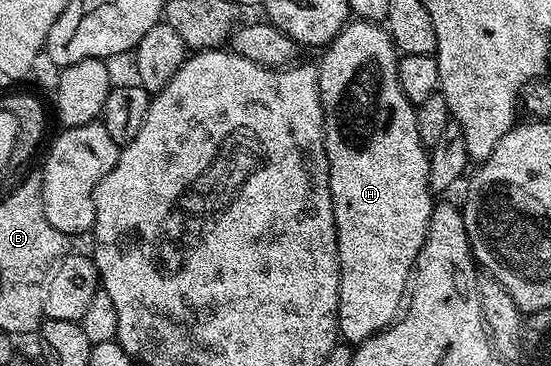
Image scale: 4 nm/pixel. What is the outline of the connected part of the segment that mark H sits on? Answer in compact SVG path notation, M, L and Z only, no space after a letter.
M361 20L347 21L336 37L321 51L322 62L318 67L318 91L322 101L322 127L326 129L326 155L328 156L328 172L330 173L330 195L332 196L332 212L338 237L338 332L347 343L357 344L368 340L373 334L379 334L399 317L412 282L414 262L418 259L420 248L426 239L430 217L436 205L436 198L429 186L428 148L420 140L420 132L416 129L416 107L404 96L404 88L400 88L398 75L398 59L394 41L385 25Z

